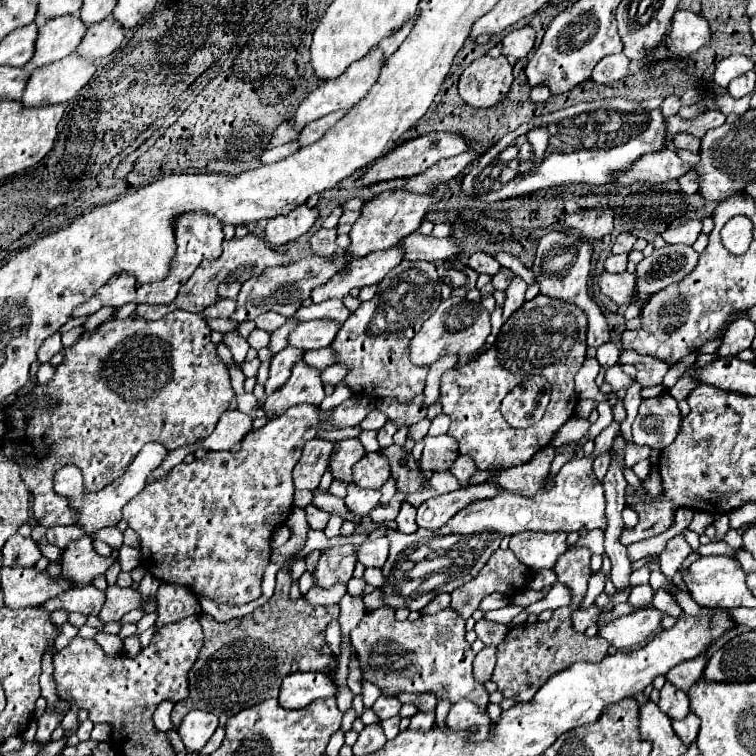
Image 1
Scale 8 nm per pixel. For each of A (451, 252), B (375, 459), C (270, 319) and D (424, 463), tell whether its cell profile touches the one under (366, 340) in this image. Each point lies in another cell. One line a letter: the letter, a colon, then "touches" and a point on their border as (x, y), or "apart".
A: touches (418, 260)
B: apart
C: apart
D: apart

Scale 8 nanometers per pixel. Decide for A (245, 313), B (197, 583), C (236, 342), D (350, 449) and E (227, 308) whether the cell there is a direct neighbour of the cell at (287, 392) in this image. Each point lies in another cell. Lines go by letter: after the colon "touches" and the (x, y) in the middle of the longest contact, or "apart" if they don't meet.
A: apart
B: touches (299, 404)
C: apart
D: apart
E: apart

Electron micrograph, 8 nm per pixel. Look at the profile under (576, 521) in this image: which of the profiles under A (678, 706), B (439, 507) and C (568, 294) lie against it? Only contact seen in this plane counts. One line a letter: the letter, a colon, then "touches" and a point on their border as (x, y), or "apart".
A: apart
B: touches (460, 511)
C: apart

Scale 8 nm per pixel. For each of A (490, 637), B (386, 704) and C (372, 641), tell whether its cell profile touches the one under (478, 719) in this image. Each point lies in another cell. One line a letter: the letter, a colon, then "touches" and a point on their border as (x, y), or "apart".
A: apart
B: apart
C: touches (471, 701)

